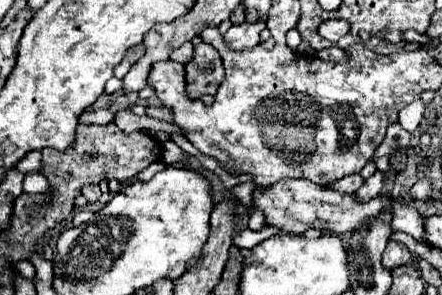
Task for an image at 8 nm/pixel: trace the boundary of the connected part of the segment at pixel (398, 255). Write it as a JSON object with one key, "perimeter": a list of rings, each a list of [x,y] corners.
{"perimeter":[[[389,240],[385,252],[383,252],[383,264],[393,270],[397,266],[403,266],[403,264],[409,264],[411,262],[411,252],[405,250],[405,246],[401,246],[399,242],[395,240]]]}

